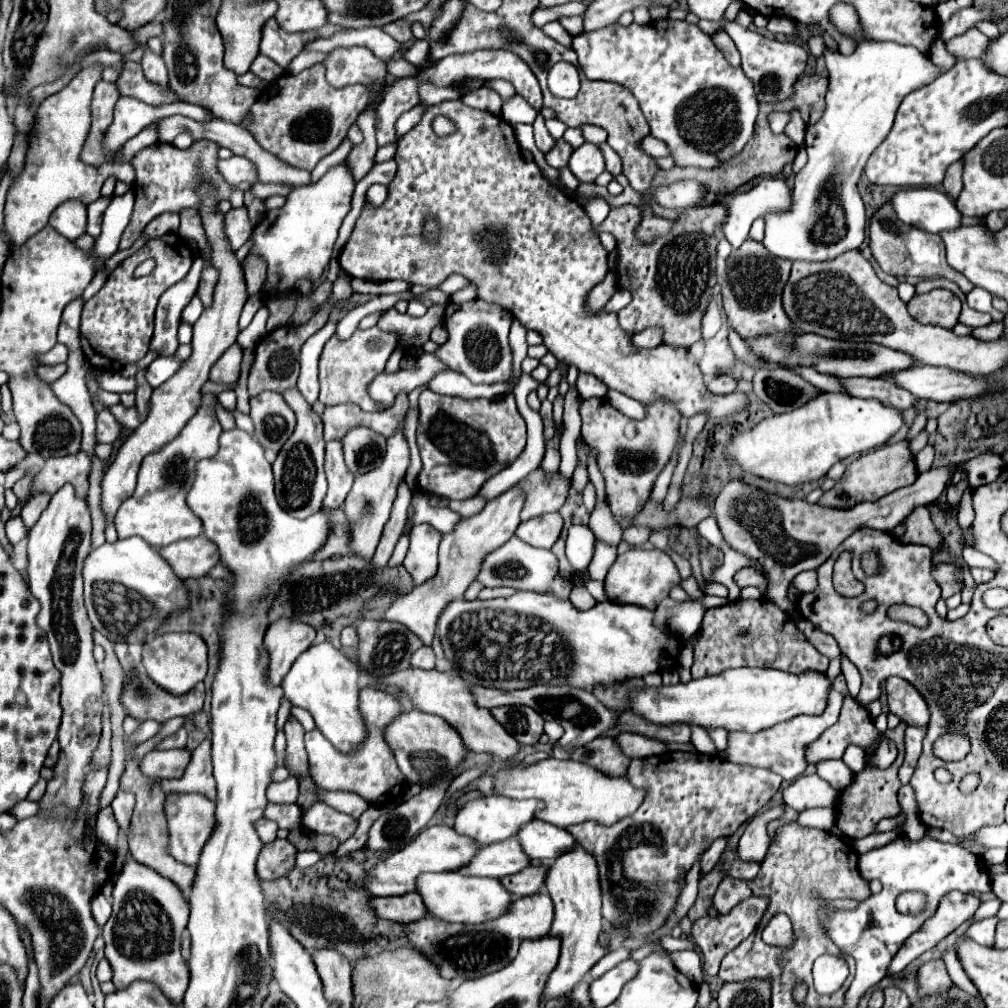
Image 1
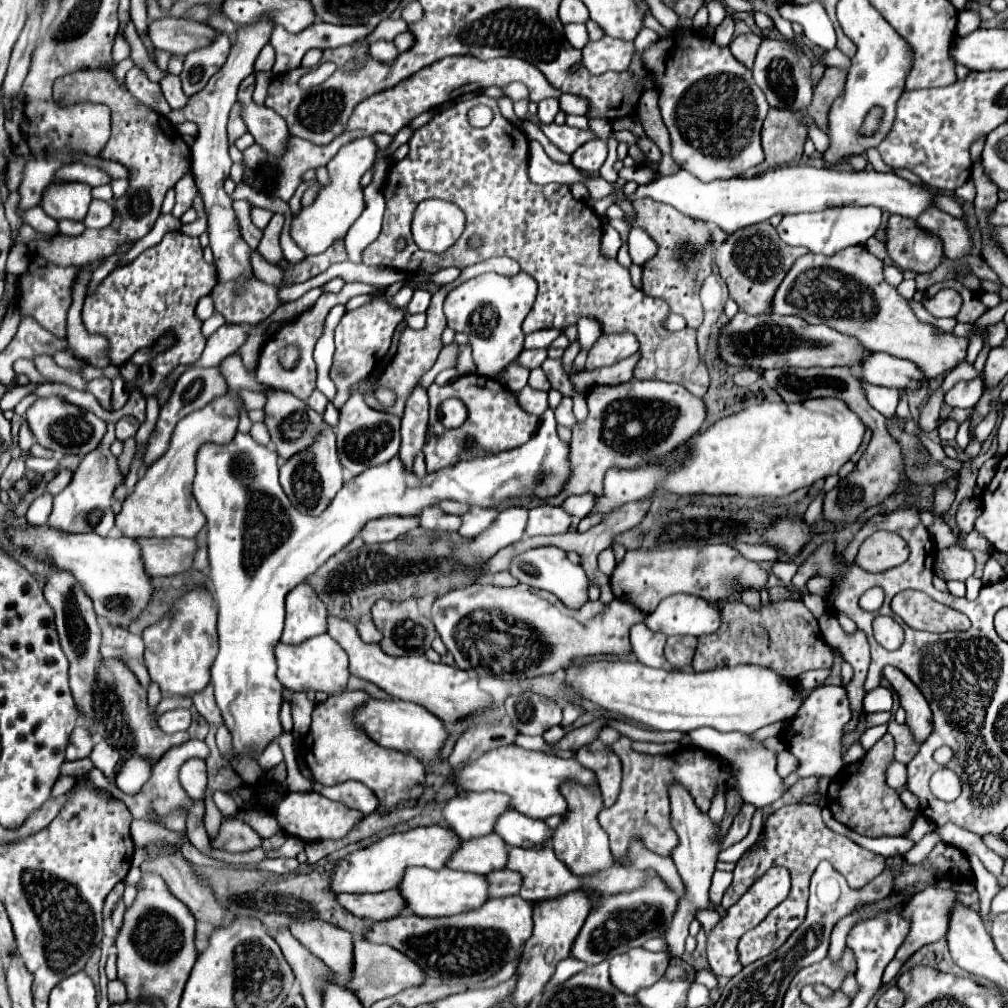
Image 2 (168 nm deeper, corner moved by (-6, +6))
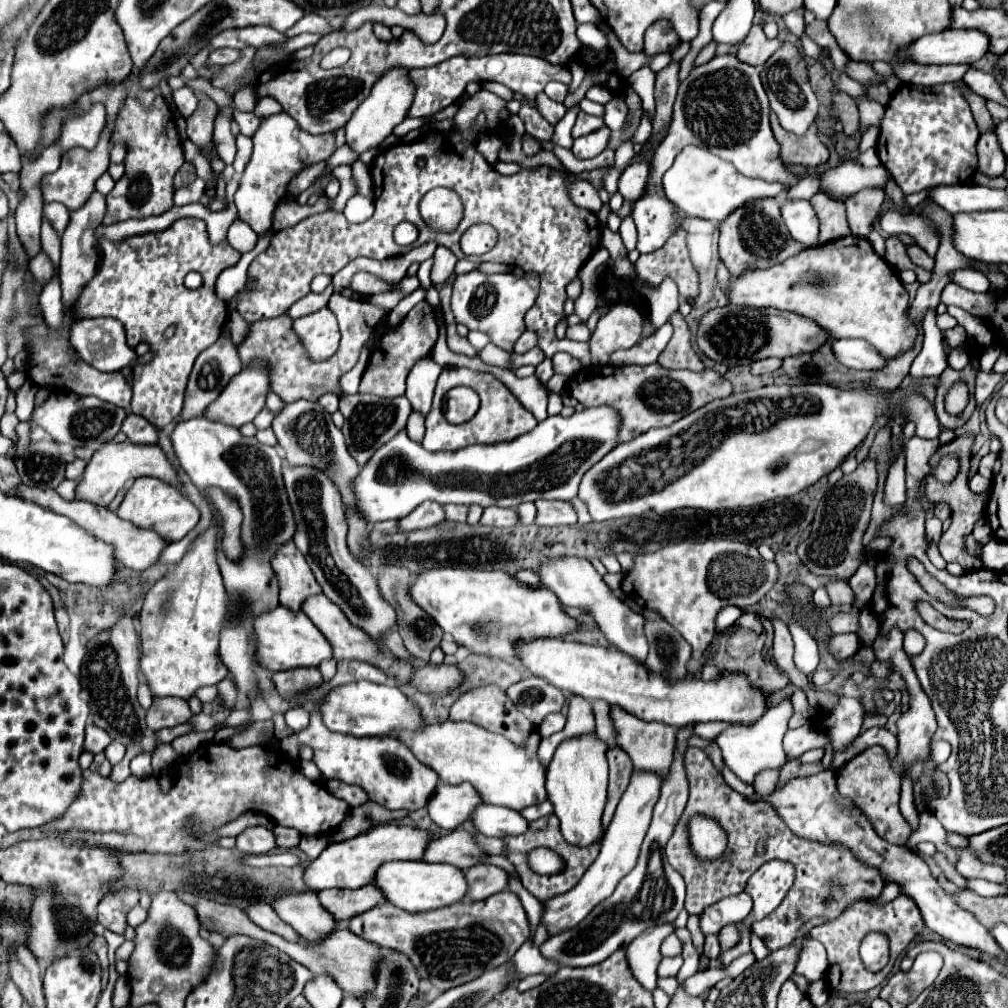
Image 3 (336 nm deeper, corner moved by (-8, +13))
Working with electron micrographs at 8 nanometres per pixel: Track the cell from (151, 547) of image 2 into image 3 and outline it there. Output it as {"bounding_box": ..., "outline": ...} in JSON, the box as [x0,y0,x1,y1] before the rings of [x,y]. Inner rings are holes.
{"bounding_box":[18,485,168,571],"outline":[[[20,485],[18,487],[20,491],[20,497],[26,499],[26,501],[34,501],[42,507],[48,507],[50,511],[54,513],[60,513],[60,515],[66,515],[70,517],[72,521],[76,521],[80,527],[84,527],[86,531],[90,531],[92,535],[96,535],[98,539],[102,539],[104,543],[112,543],[114,545],[114,557],[120,565],[128,567],[128,569],[136,569],[136,571],[144,571],[152,565],[158,563],[162,551],[168,547],[168,541],[160,535],[156,535],[156,531],[150,531],[150,529],[140,529],[124,519],[118,519],[110,509],[102,509],[98,505],[92,505],[88,501],[66,501],[62,499],[54,489],[40,489],[40,487],[26,487],[26,485]]]}

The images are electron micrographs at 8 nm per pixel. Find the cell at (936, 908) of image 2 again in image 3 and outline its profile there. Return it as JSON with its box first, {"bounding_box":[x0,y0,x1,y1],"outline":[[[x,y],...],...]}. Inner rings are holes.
{"bounding_box":[812,895,924,995],"outline":[[[900,895],[896,897],[892,903],[884,905],[884,907],[878,907],[878,905],[872,905],[868,901],[860,901],[860,903],[852,903],[852,907],[846,907],[844,913],[834,919],[834,921],[826,921],[824,925],[820,927],[814,927],[812,929],[812,937],[818,939],[826,951],[828,951],[828,961],[830,961],[830,969],[828,969],[828,985],[832,991],[840,993],[840,995],[848,995],[848,993],[860,993],[860,991],[870,991],[874,989],[876,985],[880,985],[896,957],[908,947],[908,943],[924,931],[924,921],[922,921],[922,915],[920,915],[920,909],[916,907],[916,903],[912,903],[912,899],[908,899],[908,895]],[[872,929],[878,929],[882,933],[888,935],[890,939],[890,963],[878,971],[878,973],[870,973],[864,969],[862,961],[860,961],[860,955],[858,955],[858,945],[860,945],[860,939],[870,933]]]}

